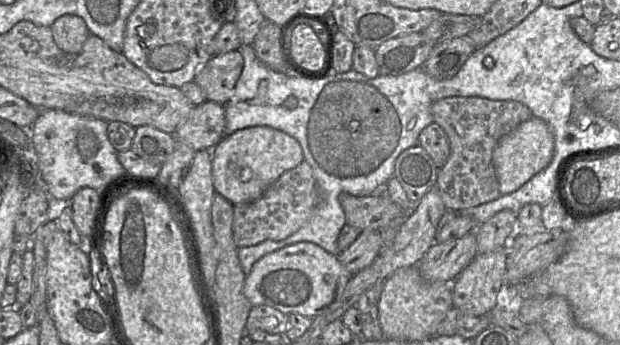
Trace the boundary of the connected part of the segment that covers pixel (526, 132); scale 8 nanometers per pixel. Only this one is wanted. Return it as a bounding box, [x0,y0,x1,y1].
[492,117,554,195]

